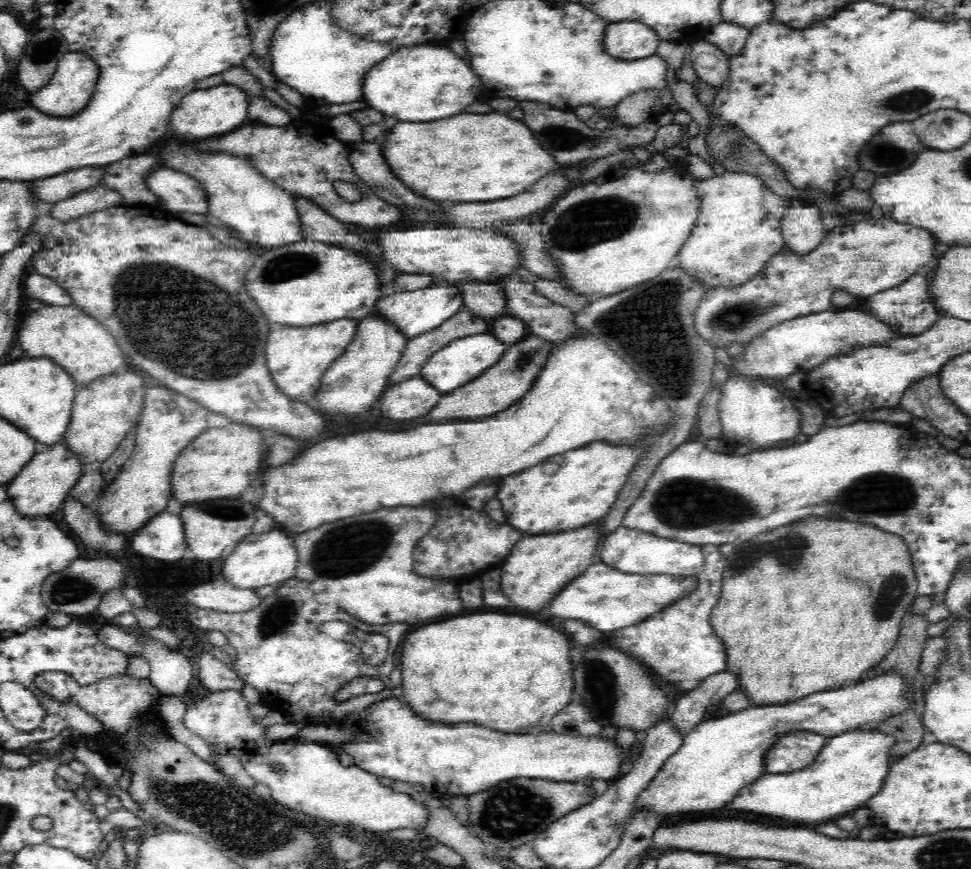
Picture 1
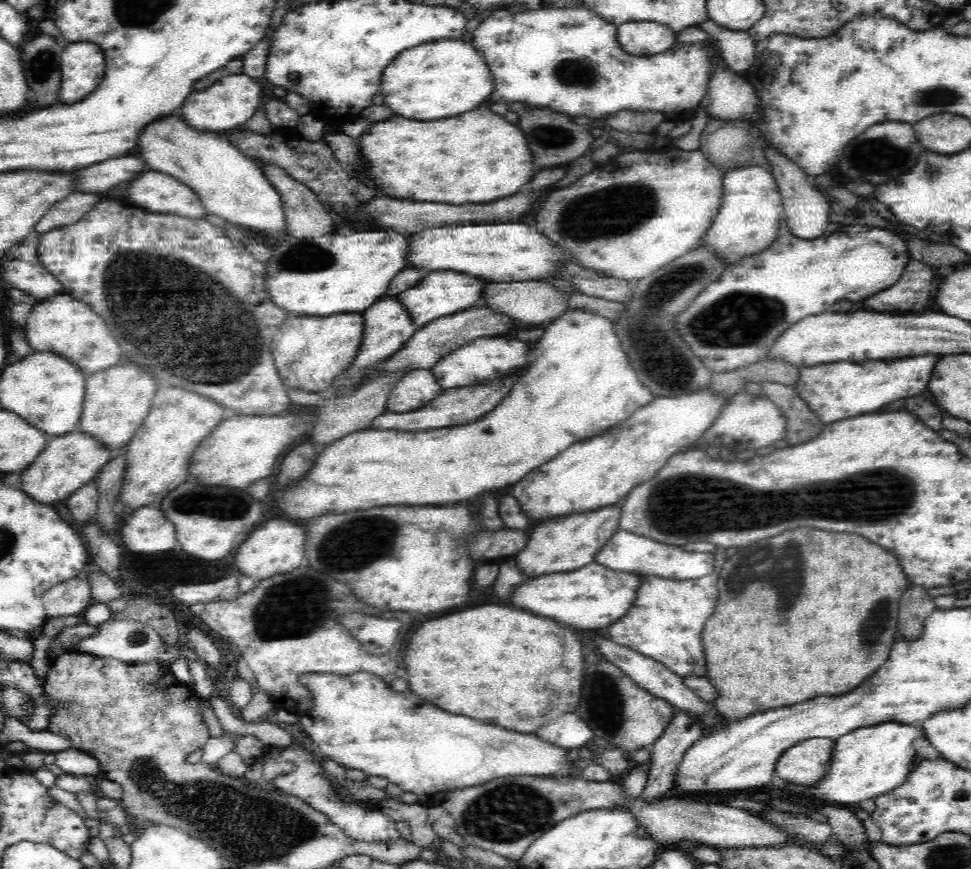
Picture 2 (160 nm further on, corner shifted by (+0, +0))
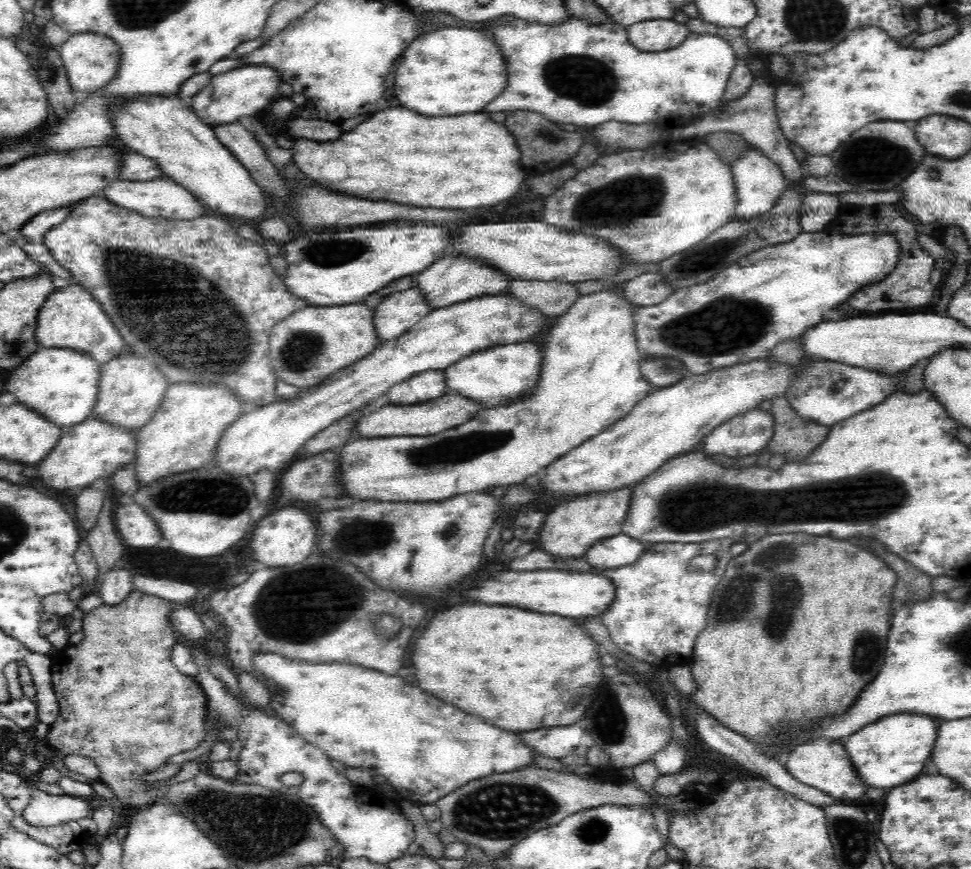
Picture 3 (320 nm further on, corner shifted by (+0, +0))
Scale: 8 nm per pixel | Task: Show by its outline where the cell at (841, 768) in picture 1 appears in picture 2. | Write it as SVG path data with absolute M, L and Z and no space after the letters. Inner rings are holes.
M896 721L857 728L835 741L829 774L818 782L816 788L802 788L802 785L790 783L786 784L786 790L798 798L822 800L826 804L836 802L838 807L842 804L842 807L848 808L850 804L876 798L905 781L917 757L913 743L921 737L925 738L923 727L906 726Z

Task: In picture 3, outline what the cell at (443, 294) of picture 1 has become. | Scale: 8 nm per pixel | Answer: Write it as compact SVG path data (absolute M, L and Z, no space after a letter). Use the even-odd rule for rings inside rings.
M450 254L440 261L426 267L415 276L415 284L421 290L429 306L434 309L444 308L478 296L502 295L507 292L513 278L497 268L484 265L480 259L463 258L462 254Z

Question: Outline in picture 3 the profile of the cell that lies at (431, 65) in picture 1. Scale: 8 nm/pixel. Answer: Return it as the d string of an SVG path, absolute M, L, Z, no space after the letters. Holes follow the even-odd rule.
M442 27L442 30L431 31L422 35L408 46L404 58L396 70L396 98L402 106L424 114L424 116L458 116L468 112L484 110L488 102L492 102L506 88L506 74L502 74L502 58L498 58L500 48L484 31L467 27Z

